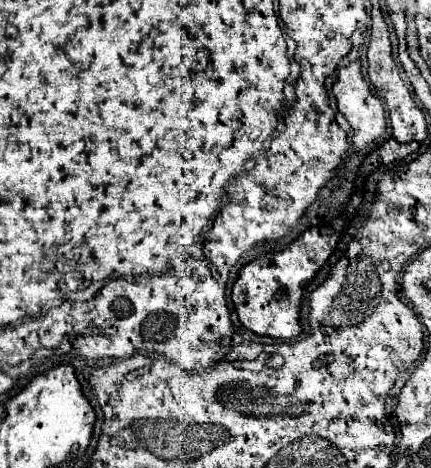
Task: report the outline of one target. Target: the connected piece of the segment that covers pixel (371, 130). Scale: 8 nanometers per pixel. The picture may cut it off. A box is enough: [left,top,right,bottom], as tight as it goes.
[331,61,387,151]

